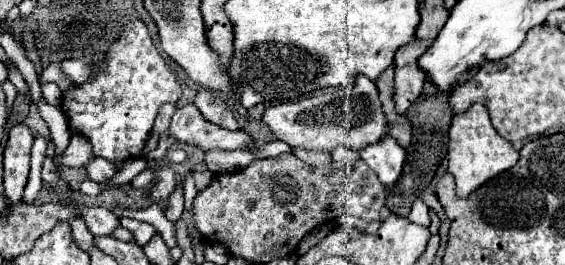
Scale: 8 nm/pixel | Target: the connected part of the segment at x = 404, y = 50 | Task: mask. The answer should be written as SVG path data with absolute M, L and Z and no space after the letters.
M414 41L400 47L394 55L396 59L396 111L404 113L422 93L426 73L418 65L418 57L432 45L434 41Z

